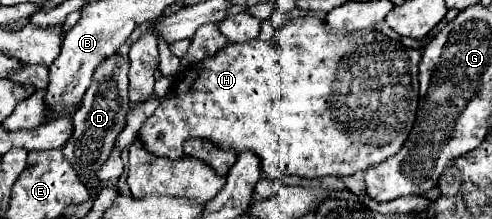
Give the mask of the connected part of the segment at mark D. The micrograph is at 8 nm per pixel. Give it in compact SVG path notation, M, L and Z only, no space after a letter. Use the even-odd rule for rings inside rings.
M112 55L94 71L92 85L88 87L80 107L72 115L72 135L64 145L68 149L70 165L74 167L74 171L78 173L78 179L88 187L88 191L94 199L98 199L98 195L100 195L98 185L102 183L96 177L96 173L102 169L110 151L114 149L118 133L126 127L126 113L128 113L128 107L130 107L128 67L130 67L130 63L126 59L120 59L118 55Z

